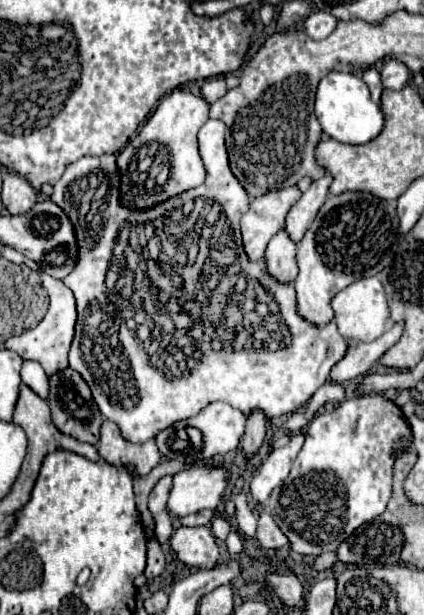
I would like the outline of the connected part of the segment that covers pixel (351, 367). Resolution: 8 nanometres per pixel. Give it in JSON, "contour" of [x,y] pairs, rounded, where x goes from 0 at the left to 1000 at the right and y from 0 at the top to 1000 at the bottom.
{"contour":[[[939,522],[925,525],[920,535],[887,554],[873,558],[825,554],[821,574],[802,590],[792,590],[792,597],[778,607],[778,616],[792,623],[811,623],[811,620],[844,616],[849,610],[863,610],[877,600],[877,593],[948,548],[948,538],[953,538],[953,525]]]}

